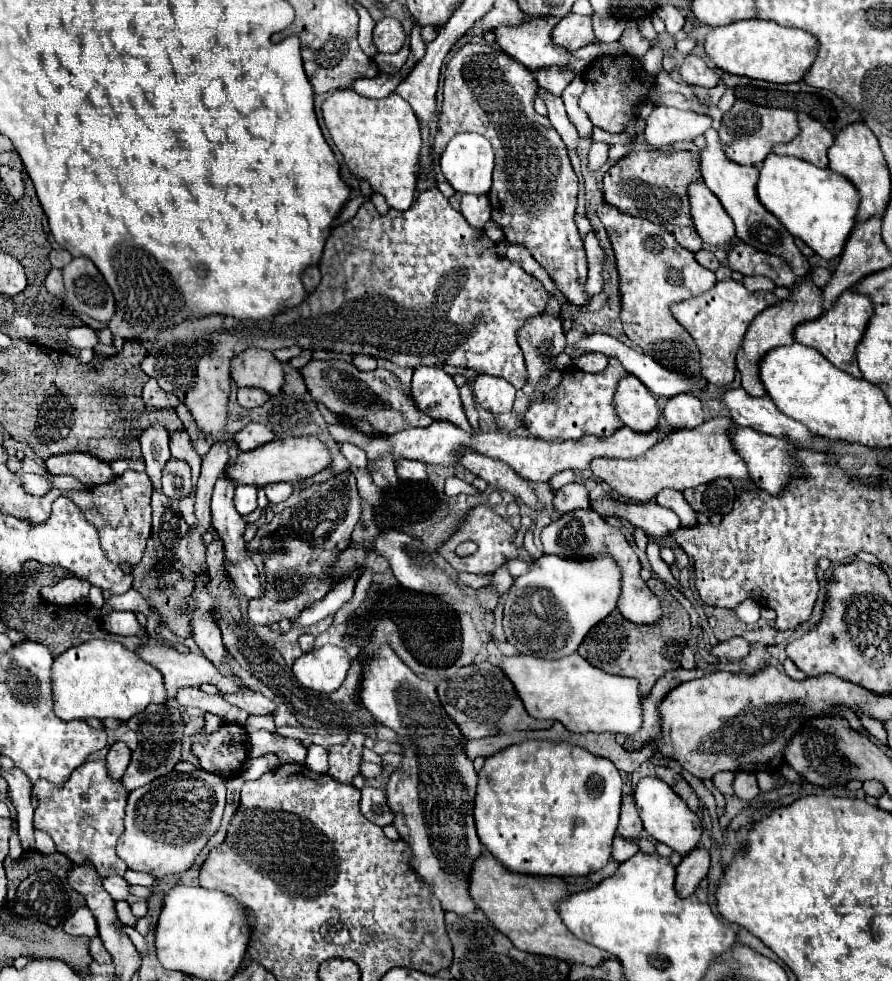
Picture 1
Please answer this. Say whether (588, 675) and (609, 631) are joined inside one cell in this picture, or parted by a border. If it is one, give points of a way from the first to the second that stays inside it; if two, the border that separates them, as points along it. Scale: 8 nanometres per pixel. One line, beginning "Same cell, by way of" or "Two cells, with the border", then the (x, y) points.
Two cells, with the border (577, 651), (592, 666), (604, 670), (608, 674), (635, 678), (639, 682), (639, 691), (642, 697)

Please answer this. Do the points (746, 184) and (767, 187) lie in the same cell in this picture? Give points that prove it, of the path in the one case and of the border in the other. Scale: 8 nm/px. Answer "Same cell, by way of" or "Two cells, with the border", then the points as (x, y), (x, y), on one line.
Two cells, with the border (759, 171), (757, 195), (760, 202), (768, 212), (776, 216), (786, 227), (789, 235), (795, 237)

